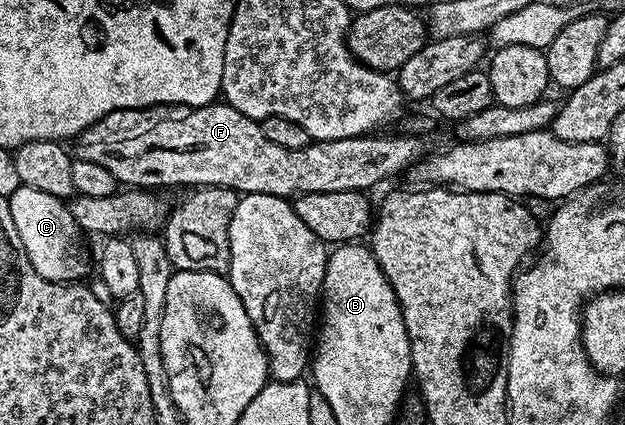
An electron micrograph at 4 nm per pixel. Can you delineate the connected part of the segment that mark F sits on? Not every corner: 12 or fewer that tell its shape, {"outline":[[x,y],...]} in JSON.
{"outline":[[216,102],[73,152],[131,190],[371,190],[423,134],[289,150]]}

